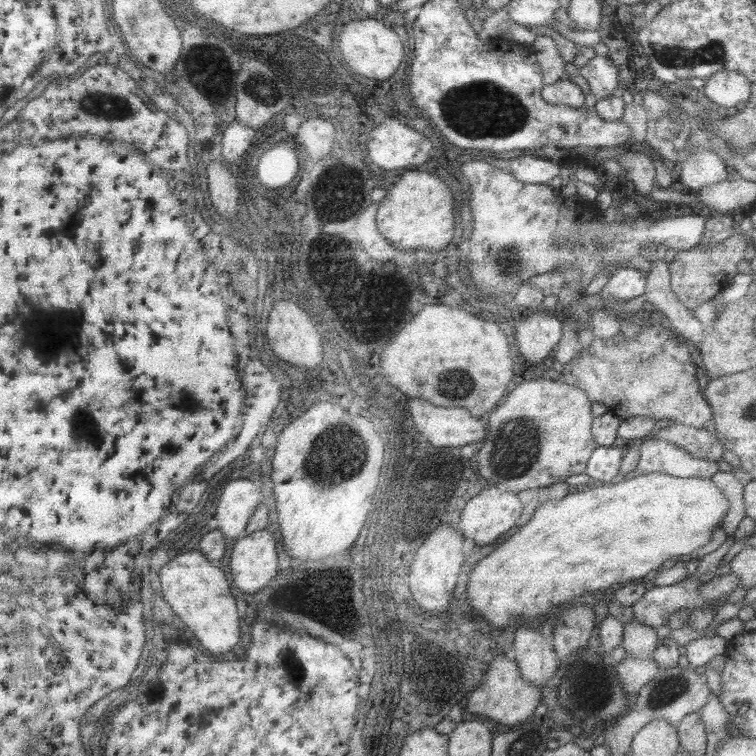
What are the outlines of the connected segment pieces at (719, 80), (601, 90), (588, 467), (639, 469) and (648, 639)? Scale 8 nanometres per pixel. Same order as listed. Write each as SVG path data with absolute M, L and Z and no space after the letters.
M720 70L705 79L702 90L705 98L709 98L713 105L731 112L747 102L749 84L742 74L732 70Z
M595 55L582 66L574 65L568 58L564 63L564 72L566 77L571 74L582 76L596 100L619 94L622 87L617 67L606 56Z
M597 445L587 459L584 472L591 483L609 483L618 473L623 451Z
M651 438L639 445L636 467L628 476L660 472L673 478L711 478L717 472L717 463L693 458L687 452L665 441Z
M631 619L622 625L622 631L620 646L626 654L635 658L652 658L652 652L658 643L654 629Z

